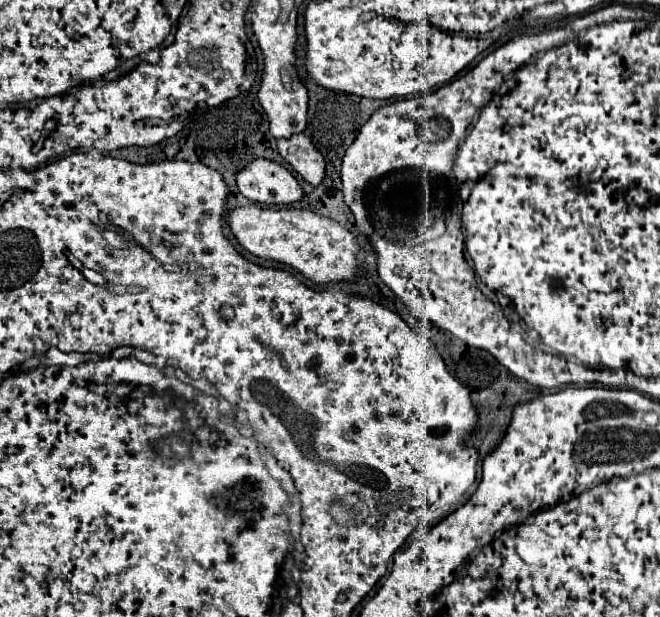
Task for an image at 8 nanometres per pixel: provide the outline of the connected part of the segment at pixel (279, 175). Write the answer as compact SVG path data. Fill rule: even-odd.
M256 158L236 174L242 196L258 204L292 204L302 198L296 178L280 164Z

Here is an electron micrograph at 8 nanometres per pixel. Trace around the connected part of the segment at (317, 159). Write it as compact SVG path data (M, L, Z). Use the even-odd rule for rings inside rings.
M292 134L288 140L278 140L278 152L280 156L312 186L318 186L324 178L324 158L314 148L308 136L304 134Z

